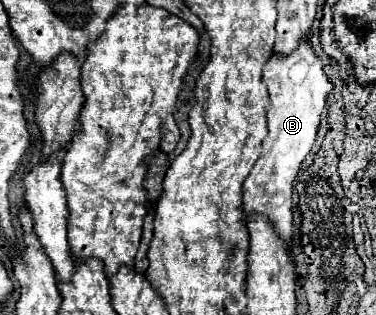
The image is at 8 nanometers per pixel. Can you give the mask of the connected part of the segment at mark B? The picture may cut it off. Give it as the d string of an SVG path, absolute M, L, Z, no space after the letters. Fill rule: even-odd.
M302 41L300 49L290 53L290 57L278 57L276 53L272 53L270 61L266 63L262 81L266 83L272 101L268 109L268 137L262 141L262 153L242 185L242 211L244 217L268 217L278 237L282 237L282 241L286 243L290 261L294 263L294 255L290 249L294 187L292 183L314 147L320 115L324 111L326 97L332 91L332 83L322 71L322 61L316 57L308 41Z

